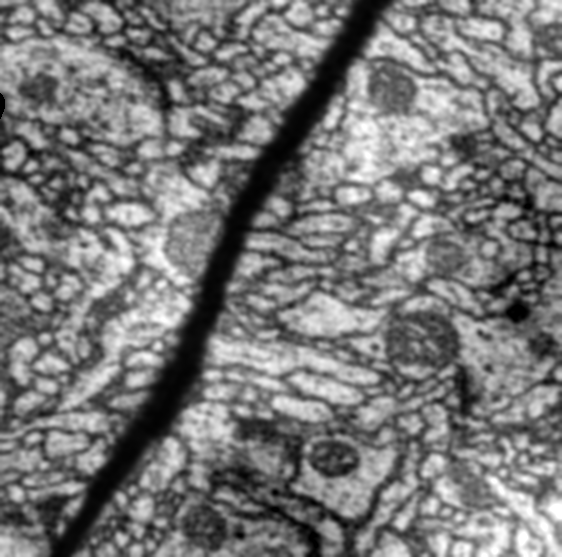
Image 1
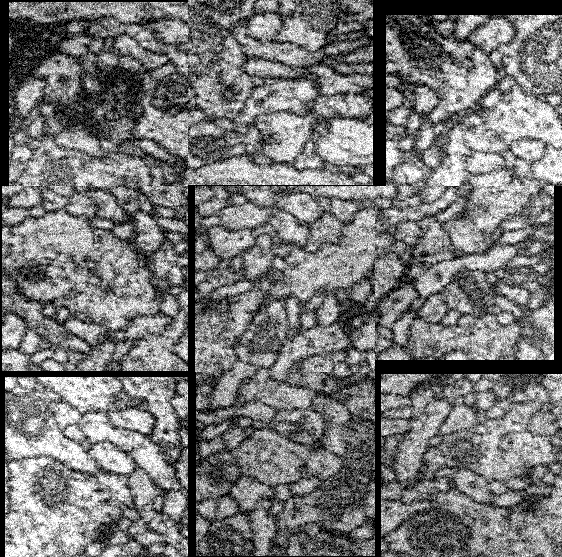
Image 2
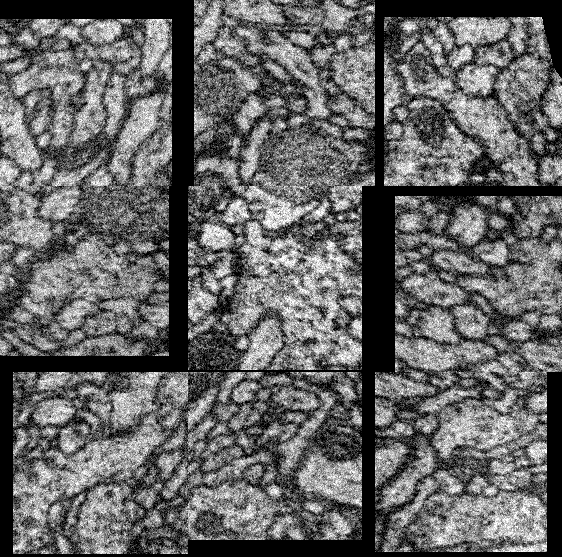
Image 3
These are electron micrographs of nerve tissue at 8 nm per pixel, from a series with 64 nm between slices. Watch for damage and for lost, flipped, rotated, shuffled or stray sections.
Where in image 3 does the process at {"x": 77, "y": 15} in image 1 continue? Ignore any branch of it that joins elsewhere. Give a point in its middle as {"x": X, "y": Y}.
{"x": 100, "y": 33}

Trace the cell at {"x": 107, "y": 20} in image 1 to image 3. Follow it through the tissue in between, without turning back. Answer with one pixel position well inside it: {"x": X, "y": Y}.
{"x": 119, "y": 52}

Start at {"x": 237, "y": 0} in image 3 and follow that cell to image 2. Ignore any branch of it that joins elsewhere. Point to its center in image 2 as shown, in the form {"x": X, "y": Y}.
{"x": 278, "y": 396}

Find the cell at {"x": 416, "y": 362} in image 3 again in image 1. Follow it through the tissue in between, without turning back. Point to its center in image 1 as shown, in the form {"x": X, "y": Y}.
{"x": 326, "y": 316}

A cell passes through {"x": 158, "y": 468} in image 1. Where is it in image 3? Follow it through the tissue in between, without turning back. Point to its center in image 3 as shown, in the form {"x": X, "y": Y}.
{"x": 195, "y": 412}

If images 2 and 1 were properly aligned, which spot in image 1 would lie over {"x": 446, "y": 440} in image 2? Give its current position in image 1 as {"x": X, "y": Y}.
{"x": 425, "y": 244}

